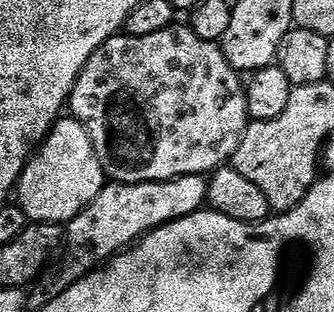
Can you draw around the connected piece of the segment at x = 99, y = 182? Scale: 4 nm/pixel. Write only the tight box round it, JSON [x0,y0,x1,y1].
[18,115,106,225]

